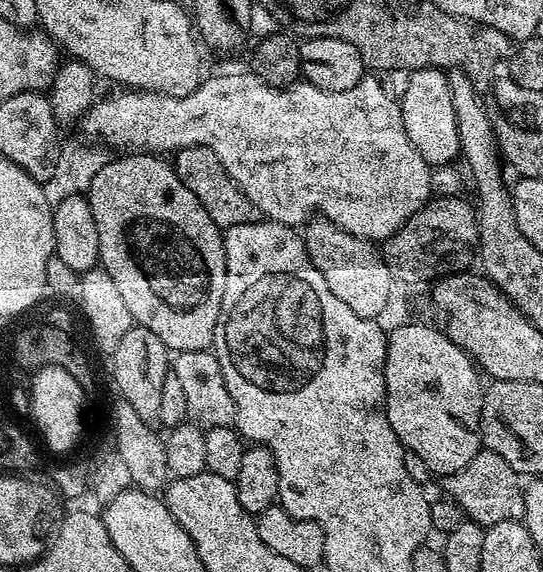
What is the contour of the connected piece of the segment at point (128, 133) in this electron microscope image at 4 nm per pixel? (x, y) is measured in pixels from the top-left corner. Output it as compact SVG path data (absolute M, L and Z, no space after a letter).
M246 73L246 75L213 75L210 79L209 76L202 78L200 85L187 97L171 97L170 95L160 95L154 91L121 89L118 90L118 95L113 95L110 99L103 100L102 103L101 100L94 102L93 106L80 116L79 127L81 123L82 133L89 138L86 140L97 145L108 145L110 148L140 149L145 153L166 153L165 151L176 153L185 147L206 147L211 149L211 153L215 153L215 157L219 157L223 169L227 169L227 173L239 185L241 192L260 209L266 220L289 225L294 222L292 220L293 211L295 214L301 215L304 211L317 210L313 212L320 213L335 225L339 225L345 231L350 231L355 237L370 241L383 241L394 235L418 209L430 202L431 167L415 149L415 145L411 145L411 137L407 137L403 127L400 102L394 96L392 99L388 89L377 79L380 78L363 78L359 81L359 85L355 85L355 89L324 91L304 81L298 81L292 87L272 87L264 83L262 79L258 79L256 75Z

